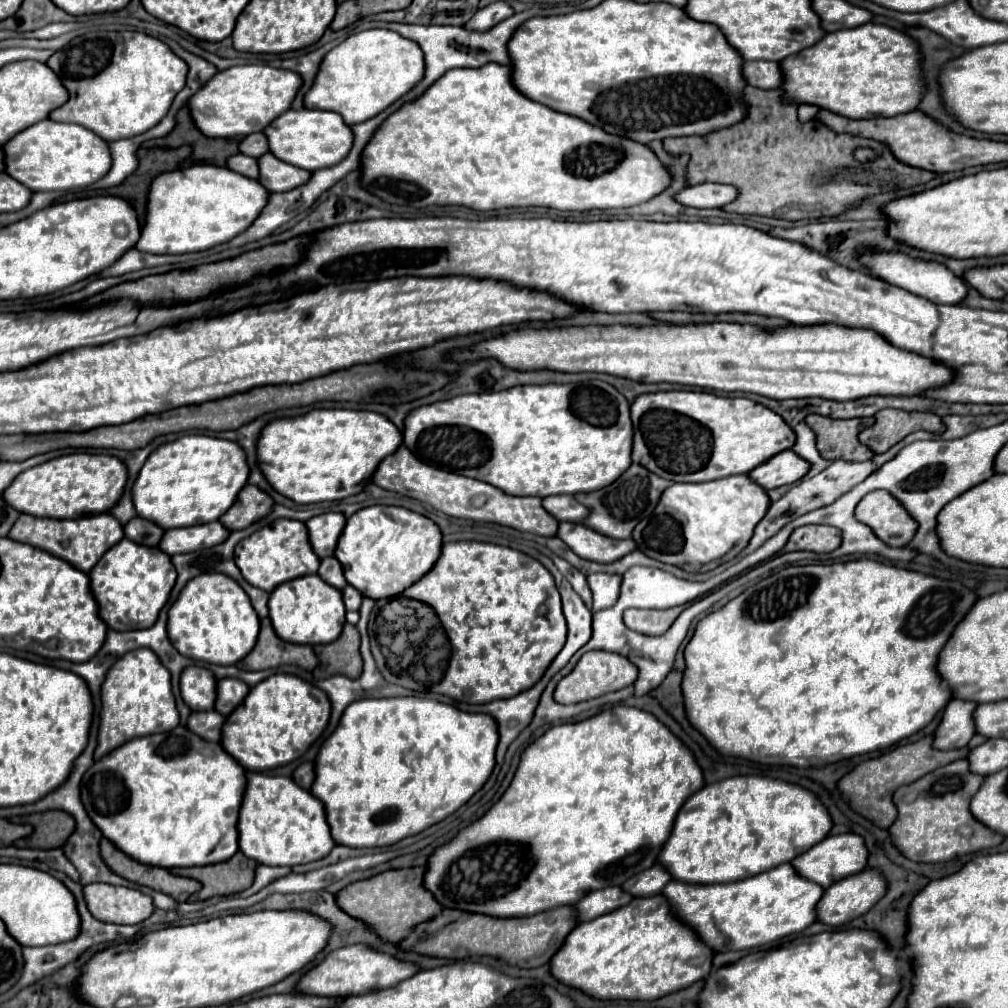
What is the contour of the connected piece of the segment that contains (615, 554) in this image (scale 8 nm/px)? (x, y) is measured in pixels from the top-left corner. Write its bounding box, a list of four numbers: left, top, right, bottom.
[556,522,636,562]

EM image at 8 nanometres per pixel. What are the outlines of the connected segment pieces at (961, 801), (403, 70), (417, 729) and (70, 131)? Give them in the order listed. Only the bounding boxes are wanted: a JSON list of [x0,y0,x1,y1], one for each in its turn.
[[890,760,1004,862],[304,28,426,126],[310,696,498,848],[4,120,112,192]]

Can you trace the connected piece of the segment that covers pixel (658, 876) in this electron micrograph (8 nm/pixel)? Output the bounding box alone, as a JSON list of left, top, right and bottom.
[622,864,672,896]

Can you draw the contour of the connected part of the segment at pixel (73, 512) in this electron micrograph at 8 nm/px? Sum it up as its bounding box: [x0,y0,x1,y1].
[6,452,126,519]

